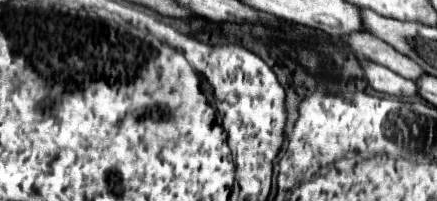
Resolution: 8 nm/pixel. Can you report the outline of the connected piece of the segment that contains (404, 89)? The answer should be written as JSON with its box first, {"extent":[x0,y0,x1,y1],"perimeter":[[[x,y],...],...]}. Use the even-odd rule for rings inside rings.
{"extent":[361,62,419,96],"perimeter":[[[361,62],[361,68],[365,70],[365,76],[369,80],[369,84],[383,94],[391,94],[391,96],[419,96],[417,84],[413,80],[407,80],[399,74],[395,74],[393,70],[375,64],[375,62]]]}

